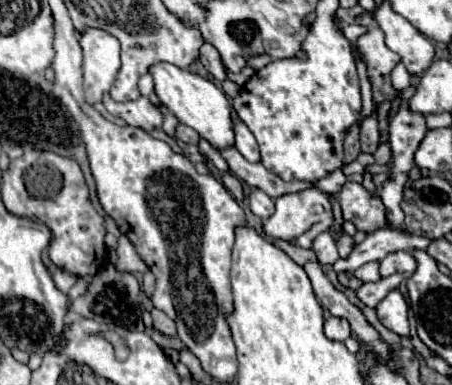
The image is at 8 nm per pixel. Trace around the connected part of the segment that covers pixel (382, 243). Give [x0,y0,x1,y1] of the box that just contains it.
[333,228,431,272]

